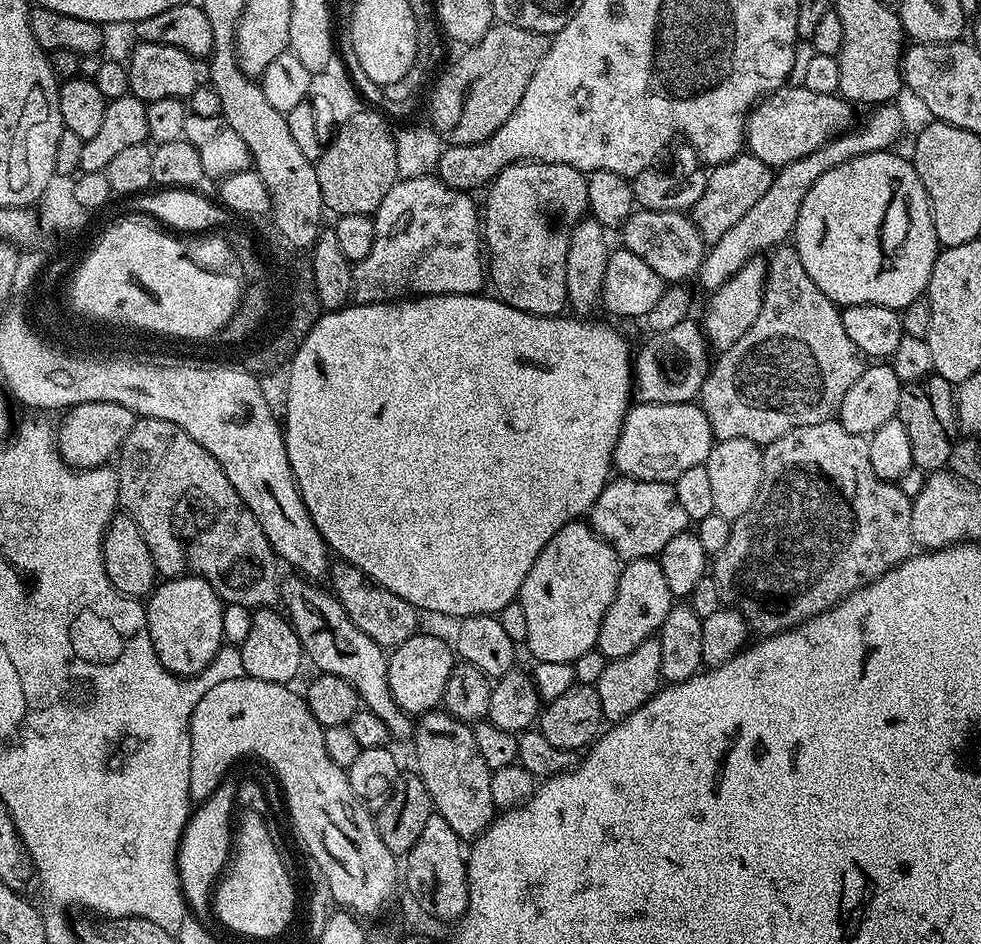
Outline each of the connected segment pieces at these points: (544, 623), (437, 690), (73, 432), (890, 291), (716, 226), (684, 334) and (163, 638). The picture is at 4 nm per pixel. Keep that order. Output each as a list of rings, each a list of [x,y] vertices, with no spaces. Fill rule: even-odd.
[[[571,520],[554,534],[554,538],[550,538],[550,542],[546,542],[542,554],[534,558],[534,566],[530,566],[518,597],[522,610],[526,610],[526,648],[532,651],[533,661],[571,664],[596,647],[602,618],[618,590],[621,567],[622,557],[591,526],[580,520]]]
[[[417,634],[406,638],[397,648],[391,649],[388,657],[388,681],[390,694],[398,706],[413,718],[441,707],[446,682],[454,667],[454,648],[440,636]]]
[[[86,402],[63,413],[64,421],[60,428],[55,429],[56,448],[60,457],[70,465],[73,470],[85,468],[98,468],[109,463],[108,459],[115,457],[124,445],[126,434],[138,419],[135,412],[126,410],[126,406],[118,406],[114,402]]]
[[[892,150],[875,152],[834,166],[834,170],[822,174],[822,178],[818,178],[814,182],[814,186],[810,186],[810,190],[802,202],[802,210],[798,210],[798,222],[794,233],[794,247],[798,258],[802,258],[802,266],[806,266],[806,274],[810,274],[810,278],[814,278],[814,286],[818,286],[818,290],[822,290],[822,294],[826,294],[826,298],[833,300],[837,306],[873,304],[874,306],[886,306],[899,310],[910,306],[910,302],[921,299],[928,291],[930,274],[934,270],[934,262],[938,255],[930,202],[916,173],[915,164],[912,163],[911,159],[904,157],[903,160],[902,157],[895,156],[896,154]]]
[[[741,154],[724,164],[717,164],[708,172],[706,190],[702,190],[702,198],[690,210],[692,221],[700,228],[702,238],[709,245],[718,242],[734,222],[738,222],[746,215],[746,210],[770,190],[770,182],[774,169],[766,162],[762,162],[751,154]]]
[[[692,318],[679,322],[665,332],[655,333],[634,356],[634,396],[641,404],[686,404],[699,397],[704,379],[710,371],[710,349],[704,336],[704,329]]]
[[[177,576],[157,583],[146,600],[148,633],[158,662],[181,678],[196,678],[225,643],[220,596],[201,576]]]

